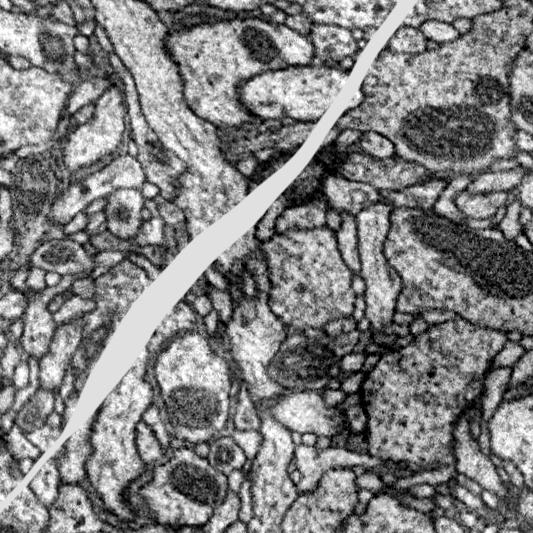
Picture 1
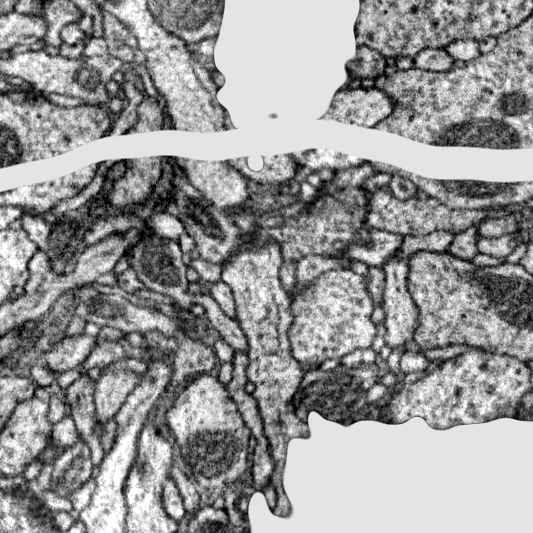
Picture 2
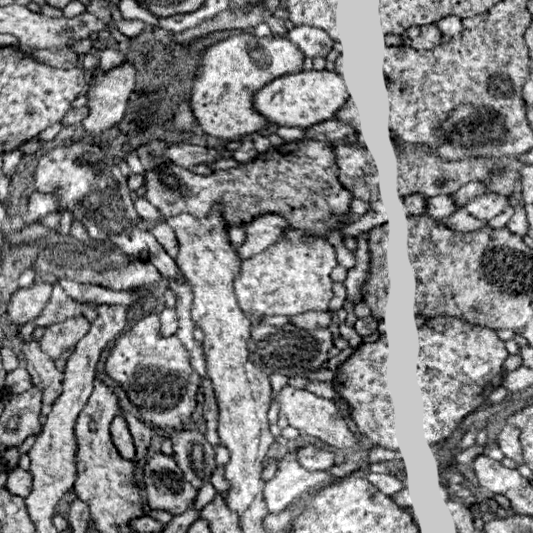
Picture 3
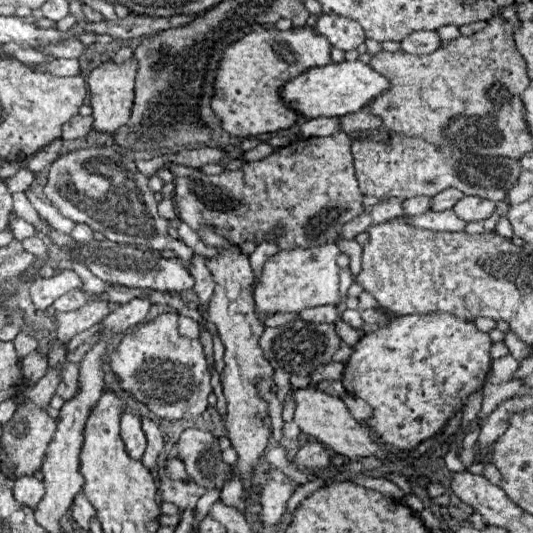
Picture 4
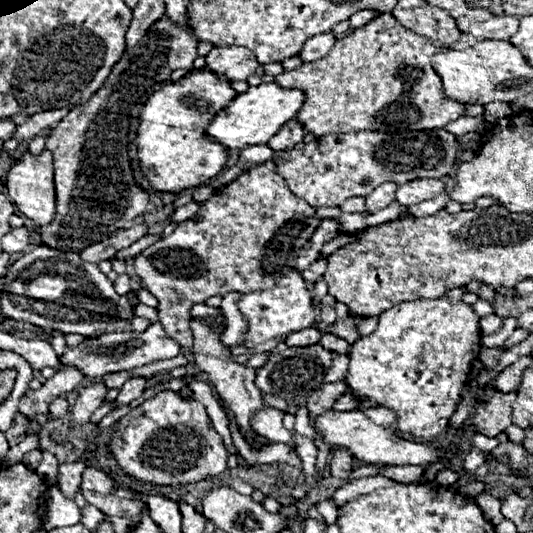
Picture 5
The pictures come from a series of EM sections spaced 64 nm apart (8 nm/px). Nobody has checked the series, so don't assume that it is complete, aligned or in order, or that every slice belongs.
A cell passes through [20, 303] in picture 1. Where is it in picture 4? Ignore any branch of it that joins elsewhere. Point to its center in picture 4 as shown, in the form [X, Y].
[44, 291]

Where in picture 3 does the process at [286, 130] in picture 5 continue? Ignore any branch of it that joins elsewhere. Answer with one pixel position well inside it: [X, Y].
[330, 133]

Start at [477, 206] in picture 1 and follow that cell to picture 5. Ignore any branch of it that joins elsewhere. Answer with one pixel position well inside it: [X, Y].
[410, 194]

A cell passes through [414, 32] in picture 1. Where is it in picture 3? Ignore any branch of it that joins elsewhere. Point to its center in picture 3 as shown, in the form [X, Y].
[418, 38]

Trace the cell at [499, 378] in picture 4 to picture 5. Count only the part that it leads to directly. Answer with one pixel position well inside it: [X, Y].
[490, 325]

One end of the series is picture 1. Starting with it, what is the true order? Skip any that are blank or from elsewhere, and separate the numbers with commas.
1, 2, 3, 4, 5

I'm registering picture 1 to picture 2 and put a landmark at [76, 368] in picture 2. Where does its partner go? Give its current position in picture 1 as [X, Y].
[32, 311]

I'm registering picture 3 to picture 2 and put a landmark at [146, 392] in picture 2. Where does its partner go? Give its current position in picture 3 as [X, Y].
[96, 340]

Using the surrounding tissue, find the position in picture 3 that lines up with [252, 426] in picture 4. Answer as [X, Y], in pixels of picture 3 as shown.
[244, 429]

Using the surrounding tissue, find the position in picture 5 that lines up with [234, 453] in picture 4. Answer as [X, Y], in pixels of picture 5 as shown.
[268, 496]

